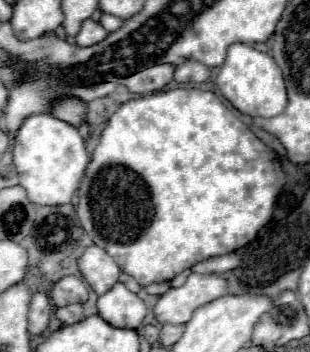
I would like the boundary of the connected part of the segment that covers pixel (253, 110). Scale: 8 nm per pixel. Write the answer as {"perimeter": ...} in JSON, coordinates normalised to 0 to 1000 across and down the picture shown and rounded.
{"perimeter":[[[748,125],[735,136],[735,159],[723,170],[723,188],[710,193],[697,216],[697,239],[716,261],[716,273],[781,324],[800,330],[897,330],[916,318],[929,273],[923,273],[923,244],[916,244],[916,216],[897,182],[877,170],[871,153],[832,148],[826,136],[800,125]]]}

